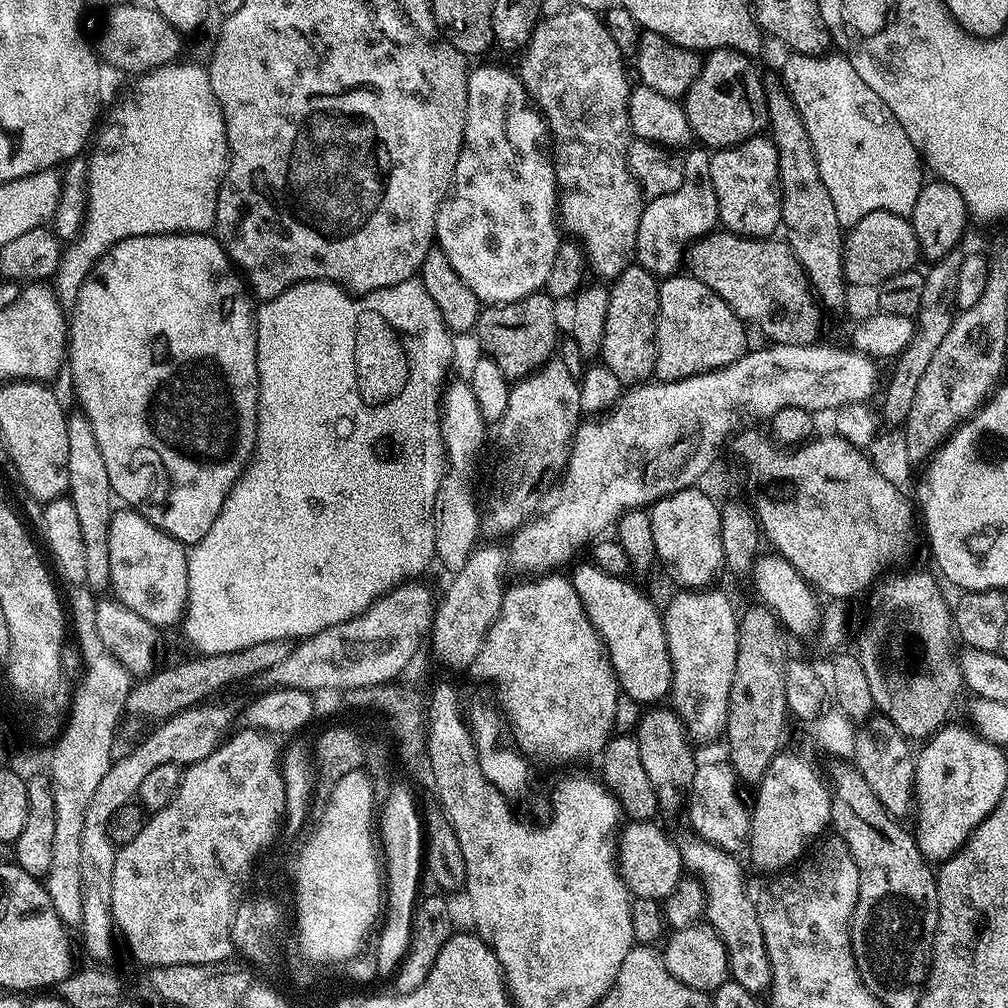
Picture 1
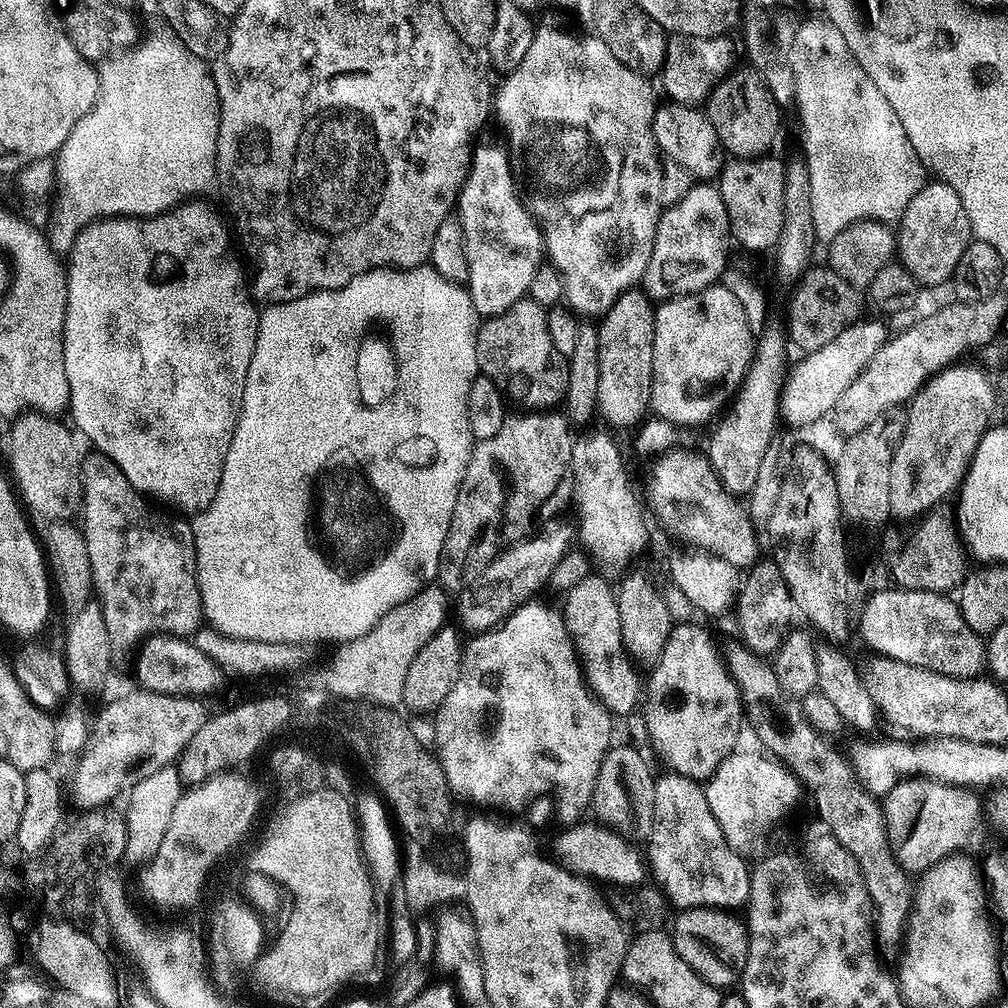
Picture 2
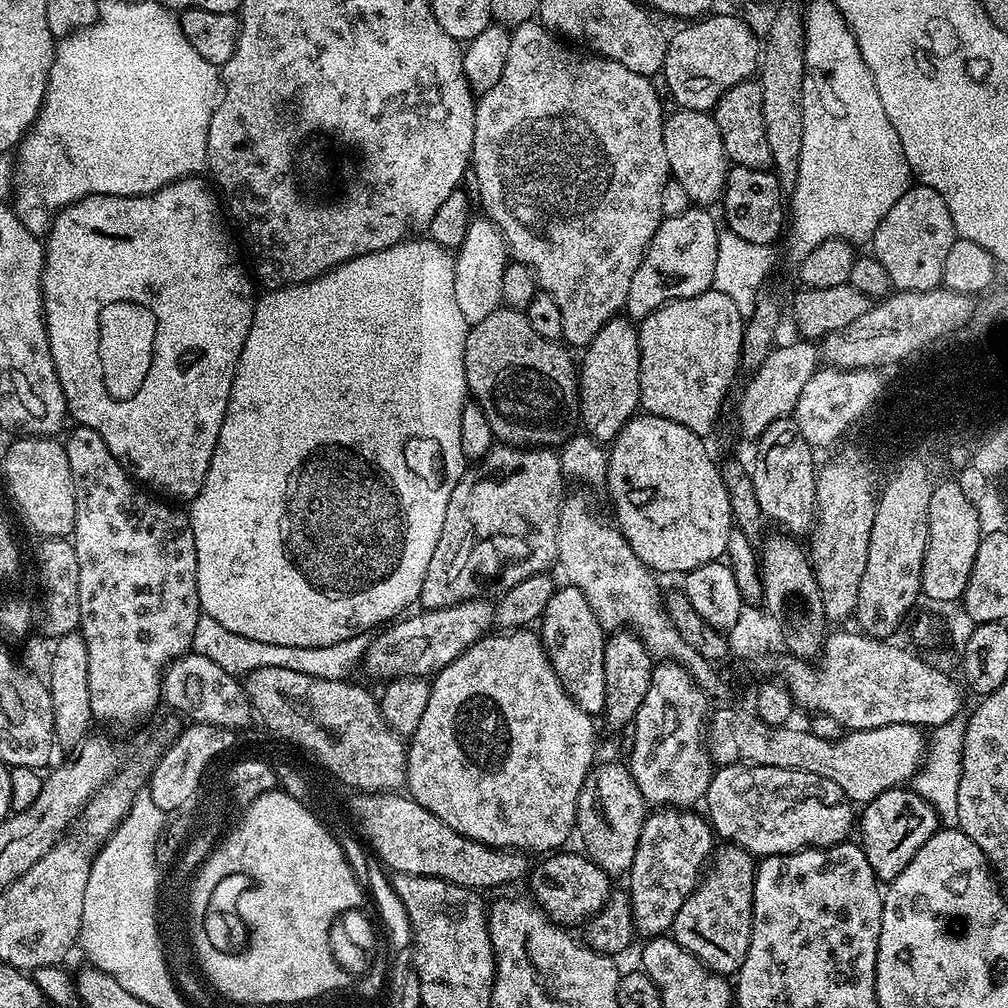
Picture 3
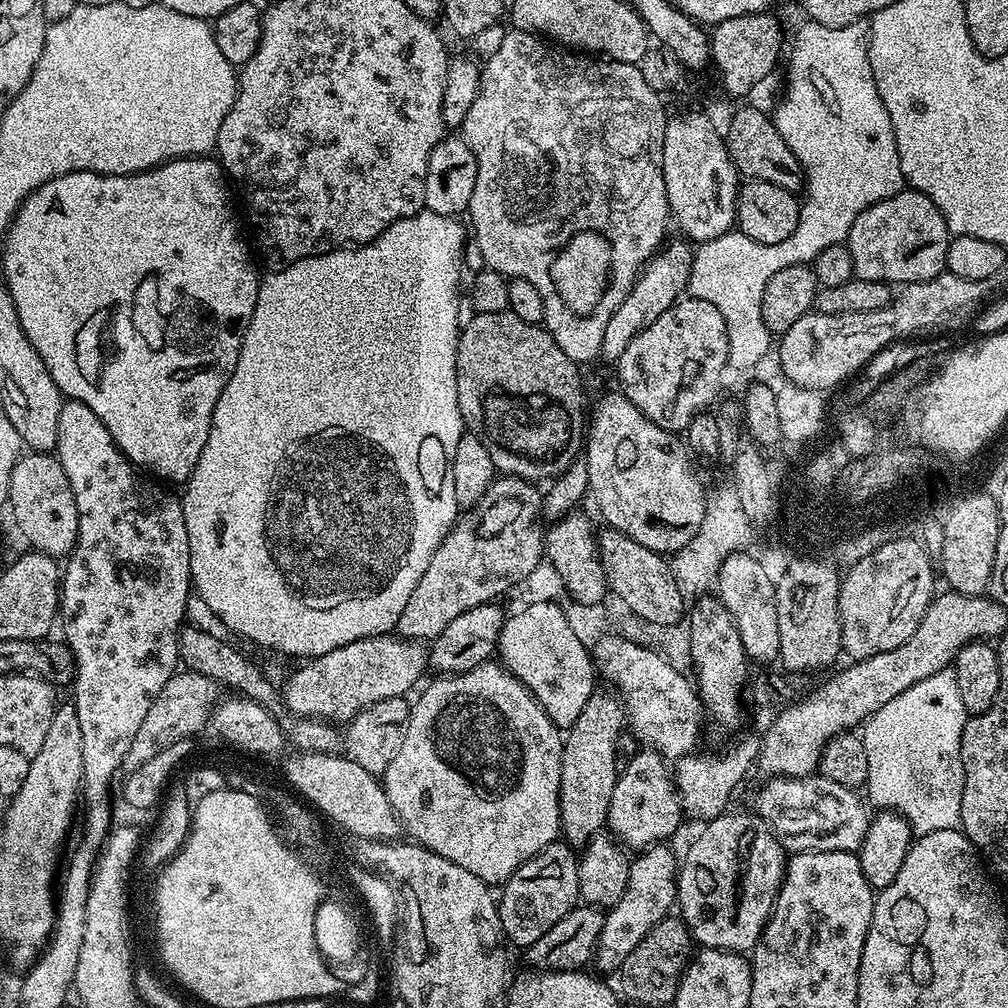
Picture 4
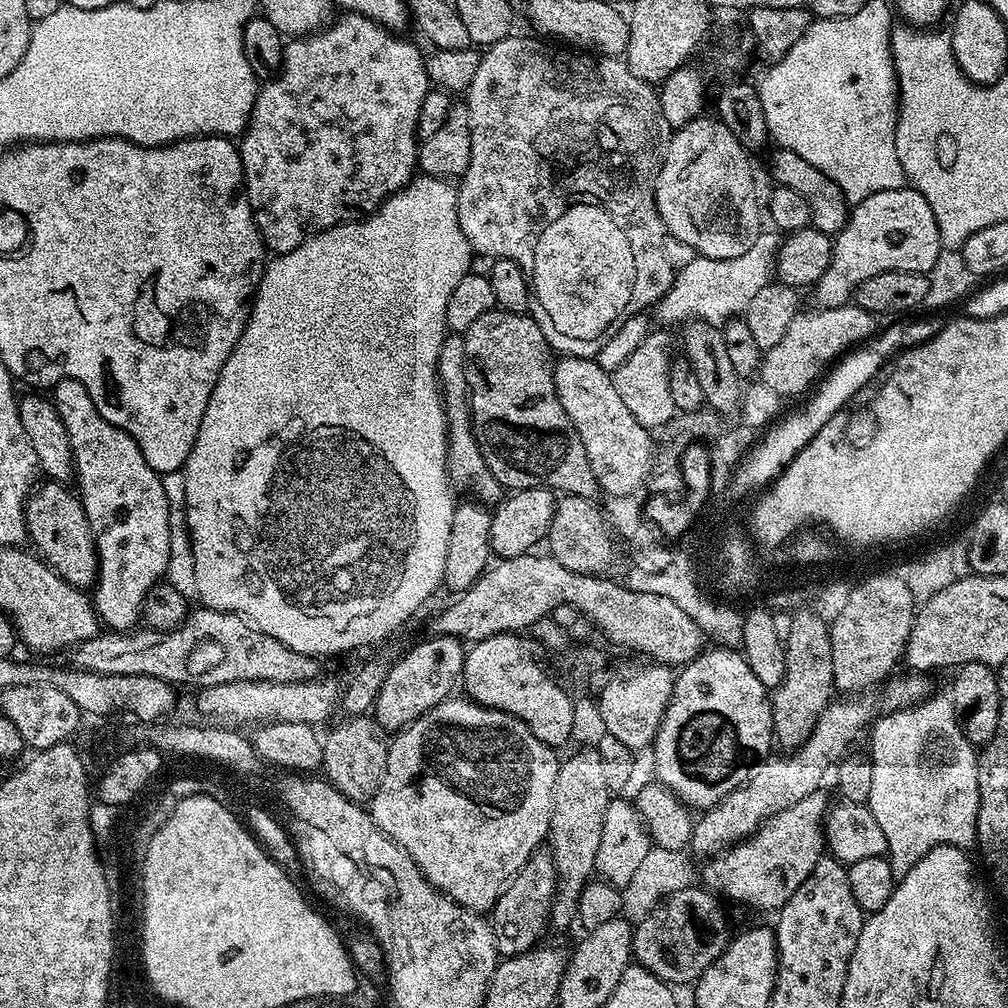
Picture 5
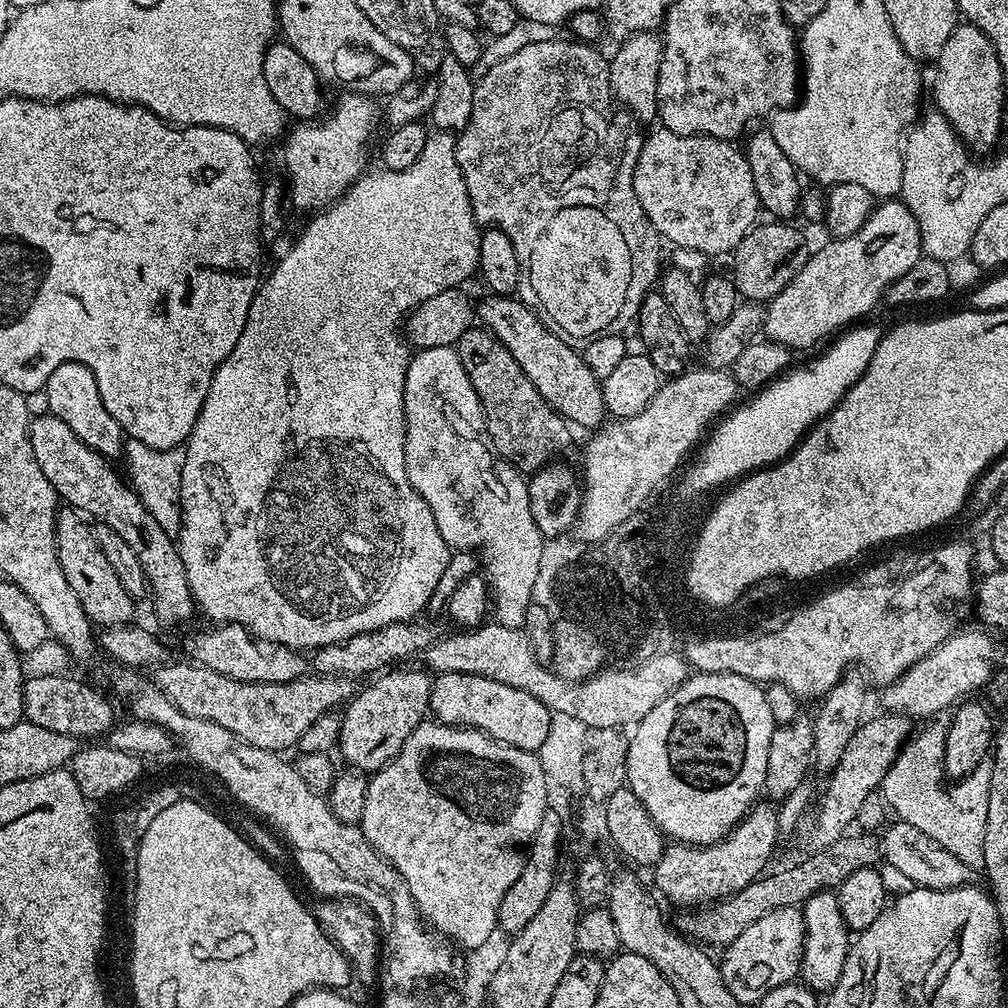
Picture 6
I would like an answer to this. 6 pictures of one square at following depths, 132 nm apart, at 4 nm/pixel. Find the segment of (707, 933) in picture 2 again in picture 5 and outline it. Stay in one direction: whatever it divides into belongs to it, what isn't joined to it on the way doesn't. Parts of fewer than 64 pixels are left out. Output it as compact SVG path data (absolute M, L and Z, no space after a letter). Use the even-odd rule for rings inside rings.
M826 792L802 798L802 802L774 814L747 840L711 857L705 863L703 887L725 901L749 904L760 912L775 913L783 908L825 855L825 817L830 811Z

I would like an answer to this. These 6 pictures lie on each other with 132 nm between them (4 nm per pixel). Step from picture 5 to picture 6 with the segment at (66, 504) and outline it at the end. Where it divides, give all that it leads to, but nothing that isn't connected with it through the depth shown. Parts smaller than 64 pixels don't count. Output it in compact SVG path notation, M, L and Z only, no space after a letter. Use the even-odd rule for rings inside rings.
M75 510L57 511L56 553L62 574L66 574L66 582L70 582L70 590L78 594L78 602L82 602L82 610L86 610L93 625L126 624L133 619L134 598L126 594L126 586L118 582L118 574L114 574L110 562L106 562L106 554L102 554L93 525L81 513Z

